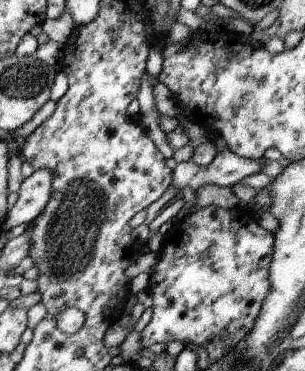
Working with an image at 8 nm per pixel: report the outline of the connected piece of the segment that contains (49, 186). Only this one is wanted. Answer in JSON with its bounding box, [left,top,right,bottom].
[6,169,53,230]

